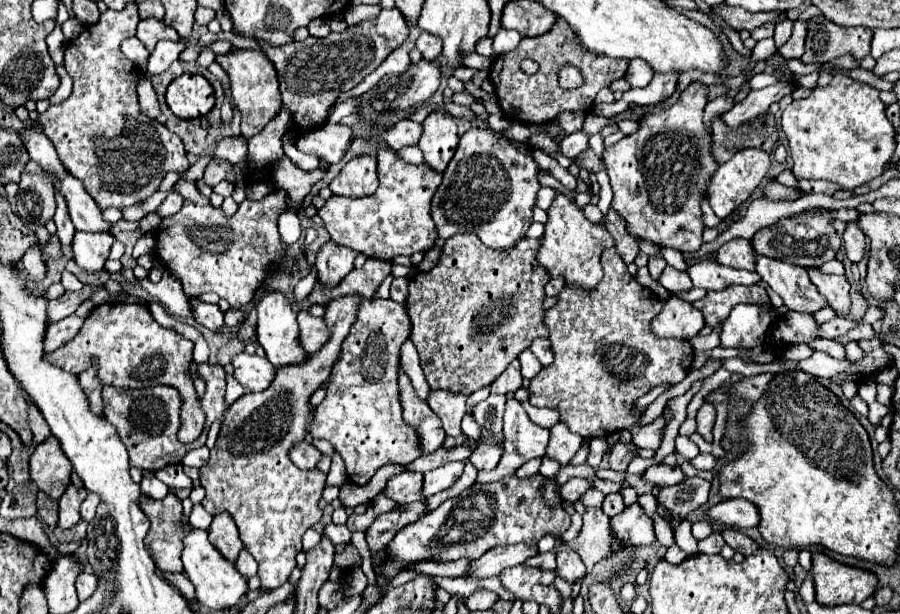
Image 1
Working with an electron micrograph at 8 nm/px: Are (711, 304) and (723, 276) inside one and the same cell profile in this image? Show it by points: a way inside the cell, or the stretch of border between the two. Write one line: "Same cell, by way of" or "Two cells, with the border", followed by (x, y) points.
Two cells, with the border (707, 291), (726, 289), (726, 287), (729, 287), (730, 285), (750, 286), (756, 284)

